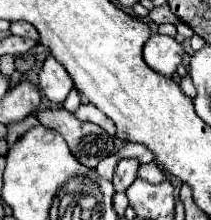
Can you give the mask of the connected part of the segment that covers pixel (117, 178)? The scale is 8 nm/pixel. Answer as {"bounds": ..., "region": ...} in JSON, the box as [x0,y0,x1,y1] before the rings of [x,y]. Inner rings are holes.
{"bounds":[112,158,140,192],"region":[[[122,158],[122,160],[116,164],[112,184],[114,184],[114,188],[116,188],[118,192],[126,192],[126,188],[136,180],[138,166],[140,166],[140,162],[138,162],[136,158]]]}

